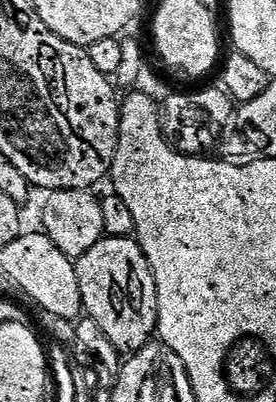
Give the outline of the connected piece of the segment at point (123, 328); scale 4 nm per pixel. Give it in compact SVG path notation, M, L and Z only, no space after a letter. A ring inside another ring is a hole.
M103 237L75 261L86 316L99 324L117 352L132 355L150 344L156 334L158 295L154 275L141 245L130 237Z

